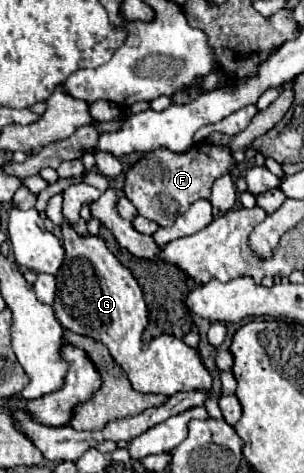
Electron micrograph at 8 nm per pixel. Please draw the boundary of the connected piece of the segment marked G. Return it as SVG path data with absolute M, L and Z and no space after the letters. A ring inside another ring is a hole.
M67 222L63 230L65 260L57 274L55 314L59 322L75 332L107 346L113 360L125 370L133 388L145 394L167 394L209 390L211 376L195 348L177 336L157 336L141 348L141 332L147 326L147 306L133 274L109 252L99 236L81 236Z

